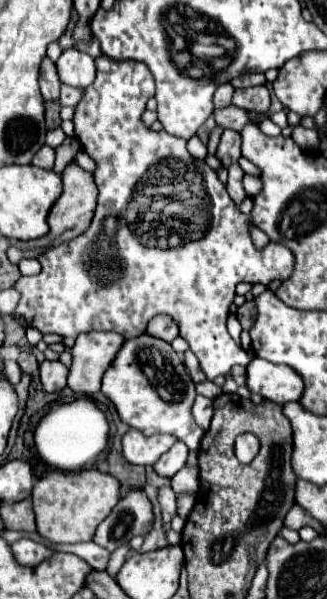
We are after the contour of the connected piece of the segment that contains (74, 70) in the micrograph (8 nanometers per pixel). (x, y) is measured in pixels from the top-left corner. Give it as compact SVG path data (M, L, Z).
M69 48L57 62L57 72L63 84L87 88L95 80L95 60L87 52Z

